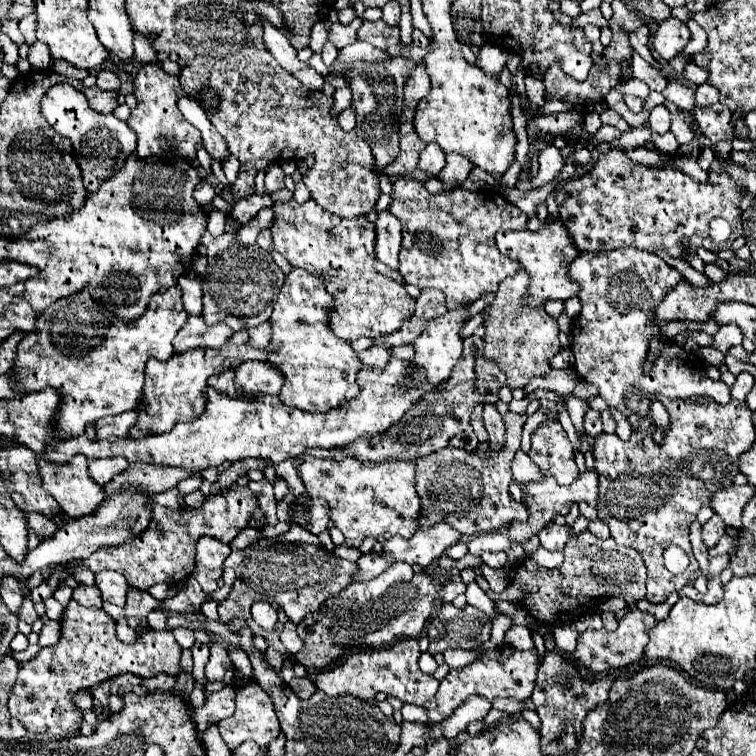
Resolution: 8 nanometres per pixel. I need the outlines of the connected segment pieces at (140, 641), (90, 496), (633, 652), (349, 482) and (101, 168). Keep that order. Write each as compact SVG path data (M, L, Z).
M71 598L63 612L59 644L41 648L33 660L21 664L17 682L9 696L9 712L25 726L27 732L45 732L55 738L73 736L79 732L83 722L81 710L77 710L77 706L69 706L73 692L111 680L121 672L145 678L159 672L179 674L179 656L181 646L171 632L147 630L133 644L123 644L115 634L115 620L109 614L85 608Z
M41 454L41 458L39 458L39 474L43 480L43 490L49 492L57 500L61 510L65 514L69 514L71 518L93 514L97 510L97 506L105 500L103 488L97 486L97 482L93 482L93 478L89 478L89 474L85 470L85 462L87 462L87 458L83 454L75 454L65 464L53 464L45 458L45 454Z
M633 610L625 616L625 620L619 620L617 630L585 630L577 638L575 658L581 660L589 670L593 672L609 672L609 670L623 670L627 664L641 658L643 648L649 642L647 632L657 624L657 618L643 610Z
M310 456L297 466L297 472L313 498L321 496L327 500L331 508L331 520L343 532L347 546L359 548L367 536L391 538L399 534L403 538L411 538L415 534L417 518L421 514L421 502L413 482L413 461L363 463L356 458L347 457L337 462Z
M55 84L51 86L41 102L41 112L47 118L47 122L63 136L69 136L73 142L73 156L77 158L77 164L81 166L83 172L83 182L87 192L97 192L99 186L109 180L135 152L137 146L137 136L133 130L117 120L113 114L99 114L95 112L85 94L71 84Z

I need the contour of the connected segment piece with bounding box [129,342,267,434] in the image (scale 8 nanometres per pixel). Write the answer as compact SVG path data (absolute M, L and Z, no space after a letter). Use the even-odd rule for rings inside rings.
M225 344L217 350L187 350L181 354L175 354L169 360L157 360L151 358L147 362L147 370L145 370L145 394L143 394L143 404L147 406L135 426L129 430L129 434L141 434L141 430L153 430L153 432L165 432L171 430L177 422L193 422L193 418L197 418L203 410L205 410L205 390L209 376L219 374L219 370L227 370L227 368L237 368L241 362L247 360L267 360L267 350L259 350L253 348L249 344ZM161 394L167 402L161 402Z

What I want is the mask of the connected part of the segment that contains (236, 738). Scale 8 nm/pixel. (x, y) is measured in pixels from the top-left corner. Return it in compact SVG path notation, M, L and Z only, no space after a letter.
M253 680L247 686L241 686L237 692L237 700L235 700L235 714L219 722L219 732L229 748L237 748L239 744L247 740L253 740L263 748L269 746L269 742L281 734L279 720L273 712L273 702L269 694L265 694L265 690L261 690L261 686L257 686L257 682Z

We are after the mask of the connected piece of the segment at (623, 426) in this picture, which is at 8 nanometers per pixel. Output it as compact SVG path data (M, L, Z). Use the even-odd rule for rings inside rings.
M609 408L609 412L611 412L613 420L617 422L617 430L615 430L615 434L617 434L621 440L627 440L627 438L631 436L631 432L633 432L631 422L629 422L629 420L619 412L619 410L615 410L615 408Z

